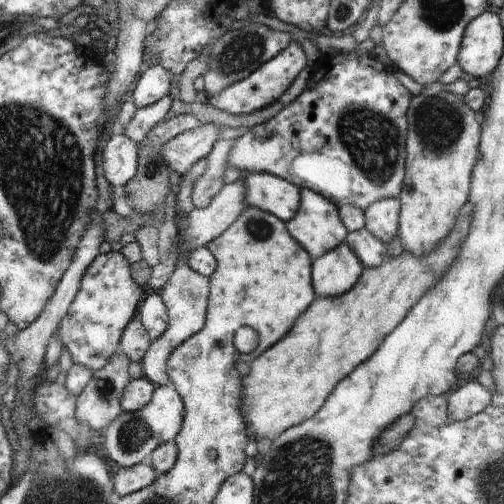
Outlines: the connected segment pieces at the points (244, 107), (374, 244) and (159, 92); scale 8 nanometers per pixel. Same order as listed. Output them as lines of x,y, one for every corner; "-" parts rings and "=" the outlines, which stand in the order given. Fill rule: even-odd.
293,39
290,44
263,64
258,70
252,71
246,78
223,88
216,96
208,96
208,103
218,110
230,113
231,115
249,115
254,111
263,109
278,101
282,95
288,92
300,71
308,64
307,56
302,47
=
366,227
348,232
345,243
354,251
364,268
376,268
386,260
386,247
=
151,62
144,72
140,72
130,98
137,108
144,108
157,103
169,94
173,74
164,66

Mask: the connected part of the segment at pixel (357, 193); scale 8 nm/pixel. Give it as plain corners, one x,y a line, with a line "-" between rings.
352,51
348,53
341,52
336,56
322,56
315,60
312,66
312,72
308,79
306,88
291,102
288,103
280,112
277,112
268,122
260,123
251,127
246,134
233,140
230,152
227,156
227,168
236,168
241,173
270,173
279,176
299,189
308,189
326,197
326,200
333,202
338,208
342,205
354,205
363,211
372,203
384,199
398,199
401,195
403,178
405,175
405,158
407,152
405,144
407,141
407,110
410,106
412,95
405,88
398,78
395,78
391,69
376,59
374,55
364,56

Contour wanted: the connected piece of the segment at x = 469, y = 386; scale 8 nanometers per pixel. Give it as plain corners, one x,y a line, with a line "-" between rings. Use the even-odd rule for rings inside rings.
476,380
457,386
446,395
448,418
451,421
463,421
478,414
491,404
491,395

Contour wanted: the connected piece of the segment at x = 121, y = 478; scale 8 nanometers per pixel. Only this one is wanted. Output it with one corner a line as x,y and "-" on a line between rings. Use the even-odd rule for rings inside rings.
148,461
133,467
120,467
112,474
113,489
119,497
123,497
150,486
158,475

